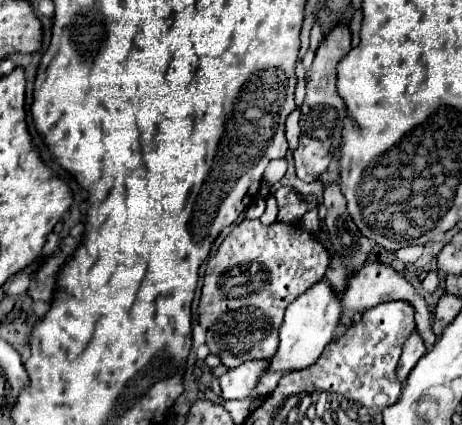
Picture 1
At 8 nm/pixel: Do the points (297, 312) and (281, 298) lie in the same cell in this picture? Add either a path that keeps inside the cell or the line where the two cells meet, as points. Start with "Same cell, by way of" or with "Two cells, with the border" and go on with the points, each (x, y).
Two cells, with the border (270, 359), (279, 349), (279, 330), (288, 305), (293, 303), (302, 293), (311, 289), (312, 285), (325, 278)

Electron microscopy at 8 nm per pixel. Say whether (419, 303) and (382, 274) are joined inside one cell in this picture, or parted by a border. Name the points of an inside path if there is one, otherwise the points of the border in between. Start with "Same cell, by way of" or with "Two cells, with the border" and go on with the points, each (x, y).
Same cell, by way of (400, 288)

